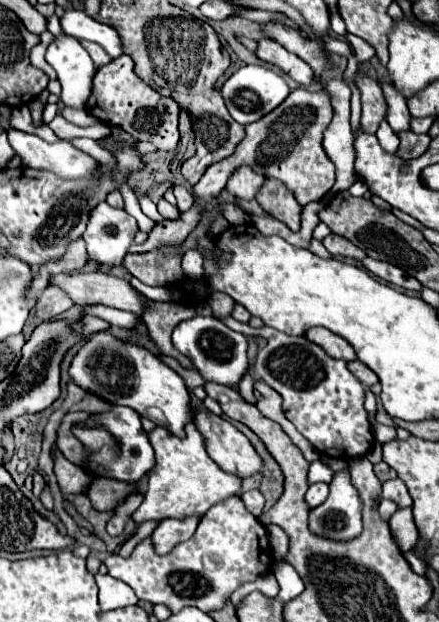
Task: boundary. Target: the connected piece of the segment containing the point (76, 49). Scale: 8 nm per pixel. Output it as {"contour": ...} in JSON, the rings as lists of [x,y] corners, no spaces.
{"contour":[[[54,36],[54,42],[46,52],[46,62],[58,72],[62,84],[60,102],[64,106],[84,108],[96,66],[80,42],[72,36]]]}

